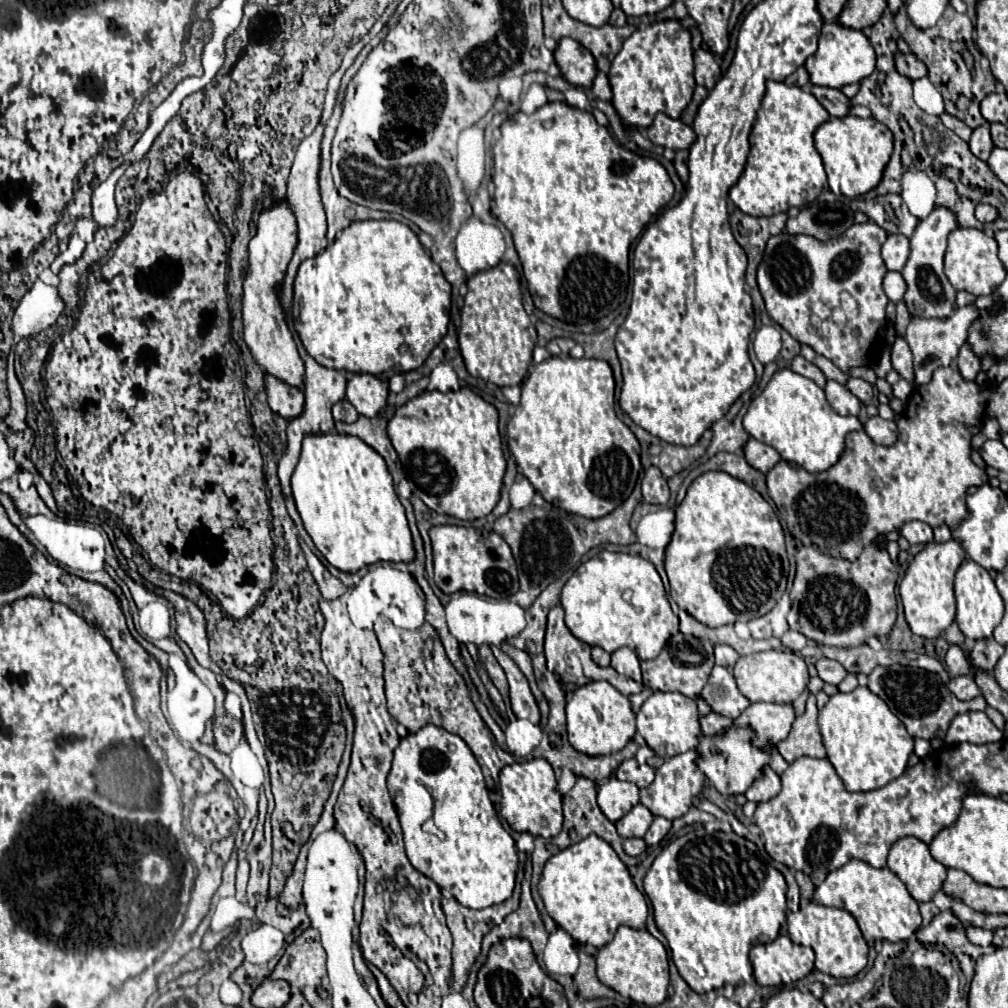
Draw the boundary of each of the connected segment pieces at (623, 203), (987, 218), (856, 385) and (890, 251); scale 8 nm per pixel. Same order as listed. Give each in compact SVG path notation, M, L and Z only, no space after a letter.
M548 102L546 106L538 108L534 114L516 112L514 118L506 120L500 126L500 138L494 142L492 152L494 152L494 174L492 174L492 180L496 184L492 214L512 232L514 246L518 250L518 256L520 256L520 262L522 262L522 268L524 268L524 276L528 280L528 288L530 288L534 306L538 310L546 312L548 316L560 318L562 322L568 322L568 324L594 322L594 320L610 314L614 308L618 308L624 302L626 290L628 290L628 254L630 254L630 244L634 242L636 236L640 236L640 232L646 228L650 218L654 218L660 212L660 208L672 200L674 184L672 184L666 168L660 162L656 162L654 158L646 158L646 156L640 156L640 154L634 154L634 152L622 148L612 138L608 128L600 126L590 112L572 108L566 102Z
M978 204L976 206L976 218L980 222L994 222L1000 218L1000 212L992 204Z
M850 378L846 382L846 388L864 404L868 404L872 400L872 394L874 394L874 388L872 384L868 384L866 380L860 380L860 378Z
M890 234L882 244L882 260L888 270L902 270L908 260L908 238L900 234Z

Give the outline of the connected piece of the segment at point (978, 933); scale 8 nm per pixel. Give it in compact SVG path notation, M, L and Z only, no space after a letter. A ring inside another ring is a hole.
M966 926L964 928L968 940L972 944L978 944L978 946L990 946L992 944L992 932L990 930L984 930L984 928L976 928L976 926Z

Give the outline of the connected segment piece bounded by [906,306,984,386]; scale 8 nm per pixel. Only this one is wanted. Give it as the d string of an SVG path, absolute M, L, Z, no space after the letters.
M958 308L954 310L952 316L944 318L944 320L928 320L922 316L914 316L906 328L906 342L914 354L914 384L928 384L928 380L932 380L932 372L936 368L944 368L950 366L952 360L958 356L958 350L962 348L962 344L966 342L966 332L968 326L974 318L978 318L980 314L984 314L978 308Z

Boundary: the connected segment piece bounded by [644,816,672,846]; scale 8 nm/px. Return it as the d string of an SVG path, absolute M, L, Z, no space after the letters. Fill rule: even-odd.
M662 816L654 818L652 826L648 828L648 832L646 832L646 836L644 836L646 844L648 844L648 846L658 844L658 842L668 834L668 830L670 830L670 828L672 828L672 822L670 822L668 818L662 818Z

